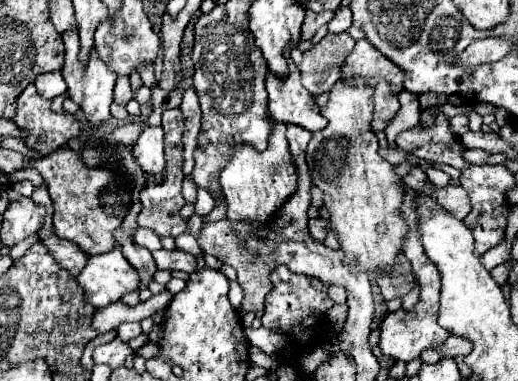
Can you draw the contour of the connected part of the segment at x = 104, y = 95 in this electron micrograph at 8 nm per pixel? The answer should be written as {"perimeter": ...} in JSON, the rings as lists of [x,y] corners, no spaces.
{"perimeter":[[[68,31],[62,35],[64,45],[66,45],[66,55],[64,55],[64,69],[62,69],[62,77],[68,85],[68,97],[80,105],[80,109],[84,111],[88,125],[100,125],[106,123],[112,115],[110,115],[110,105],[112,105],[112,91],[116,85],[116,75],[112,71],[106,71],[106,65],[98,59],[98,55],[90,55],[90,61],[86,67],[82,67],[80,59],[78,59],[78,49],[80,49],[80,41],[78,41],[78,33],[76,31]]]}

